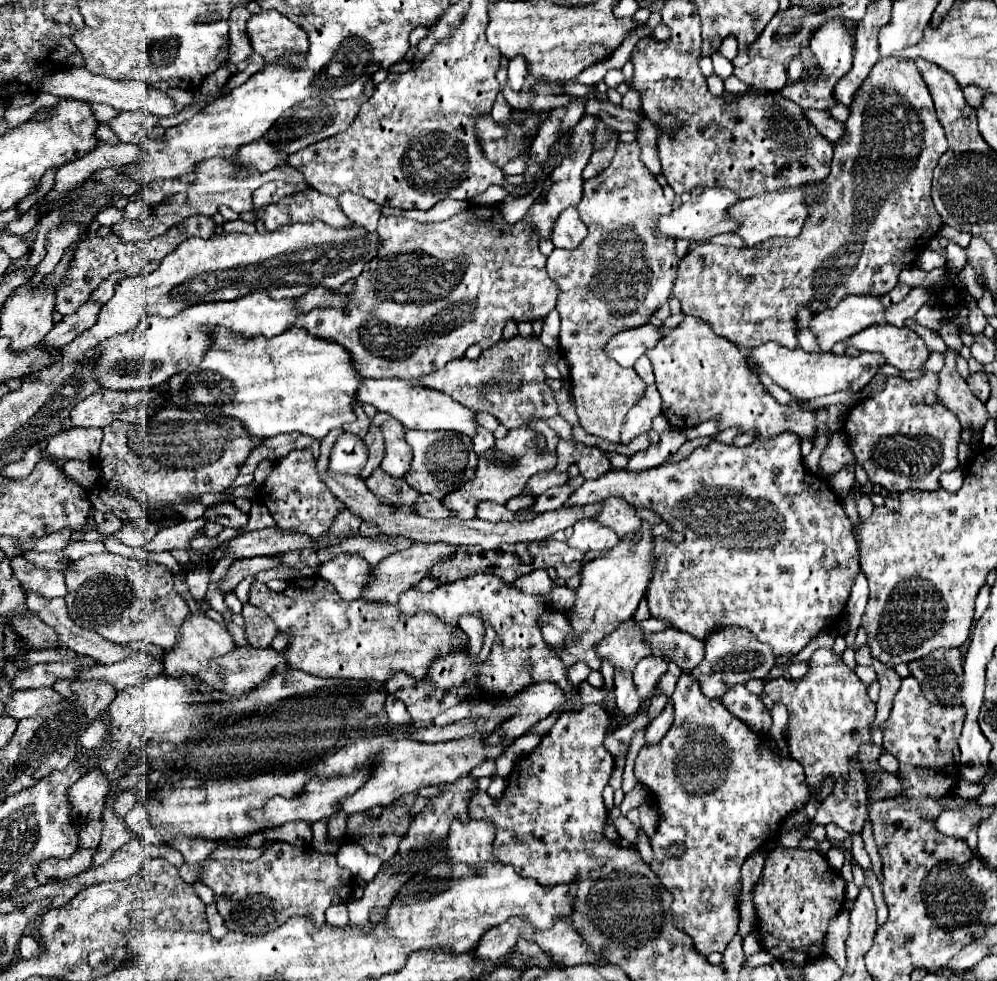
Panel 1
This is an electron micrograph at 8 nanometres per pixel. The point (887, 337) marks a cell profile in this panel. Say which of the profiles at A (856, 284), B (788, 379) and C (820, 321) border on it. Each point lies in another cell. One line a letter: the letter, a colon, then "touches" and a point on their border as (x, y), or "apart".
A: apart
B: touches (875, 353)
C: touches (865, 329)

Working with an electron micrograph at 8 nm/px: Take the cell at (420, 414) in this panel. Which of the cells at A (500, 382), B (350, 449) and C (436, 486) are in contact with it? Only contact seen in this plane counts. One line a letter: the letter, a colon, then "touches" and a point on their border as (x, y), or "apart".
A: touches (445, 393)
B: apart
C: touches (440, 430)

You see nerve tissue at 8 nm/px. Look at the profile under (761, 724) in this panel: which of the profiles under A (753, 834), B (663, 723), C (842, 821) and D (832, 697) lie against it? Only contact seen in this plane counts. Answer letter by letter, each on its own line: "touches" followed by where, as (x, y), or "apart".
A: touches (741, 719)
B: apart
C: apart
D: touches (763, 703)

